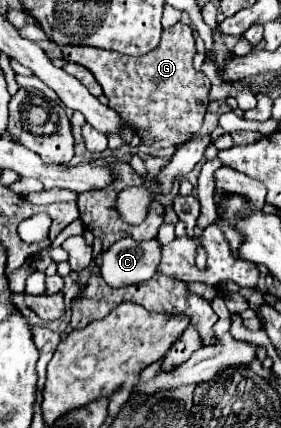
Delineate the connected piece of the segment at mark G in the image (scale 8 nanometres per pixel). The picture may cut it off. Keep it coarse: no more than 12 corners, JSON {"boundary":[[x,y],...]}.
{"boundary":[[187,24],[141,58],[61,46],[108,106],[171,148],[201,130],[211,82]]}

